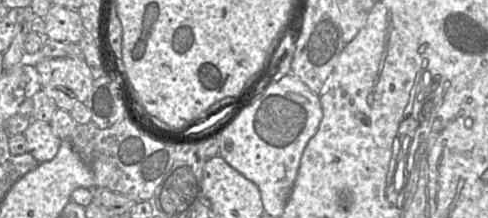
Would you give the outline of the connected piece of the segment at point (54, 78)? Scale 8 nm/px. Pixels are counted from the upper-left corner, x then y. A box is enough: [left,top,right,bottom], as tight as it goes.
[36,56,96,112]

